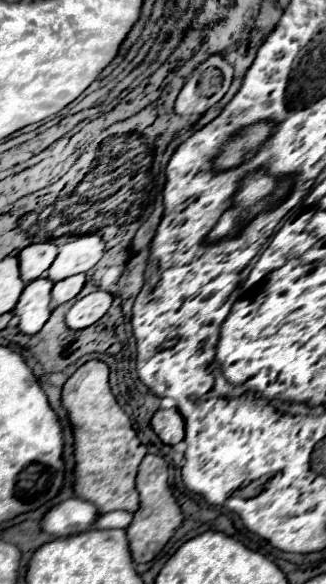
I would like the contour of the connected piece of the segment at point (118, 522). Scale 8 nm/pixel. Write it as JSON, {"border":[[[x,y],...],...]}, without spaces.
{"border":[[[111,511],[105,515],[99,515],[95,527],[97,529],[127,529],[133,521],[133,515],[127,511]]]}

